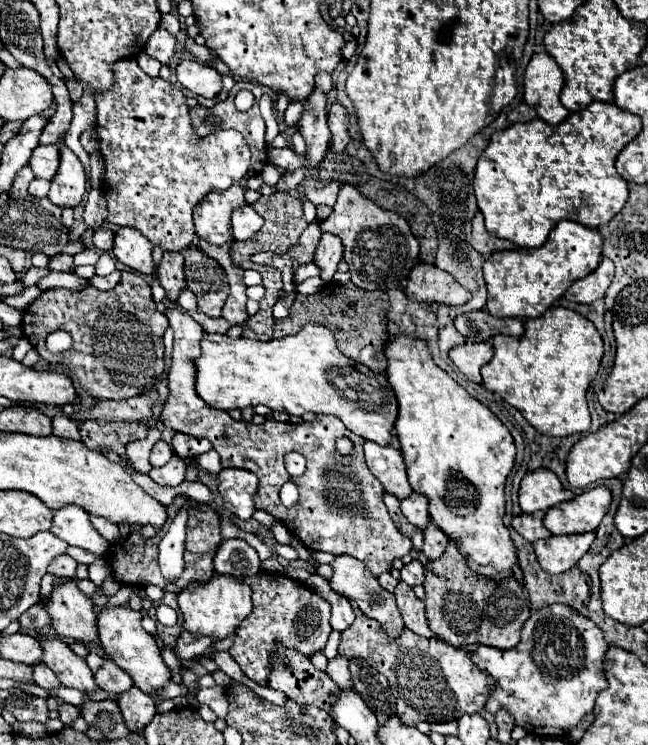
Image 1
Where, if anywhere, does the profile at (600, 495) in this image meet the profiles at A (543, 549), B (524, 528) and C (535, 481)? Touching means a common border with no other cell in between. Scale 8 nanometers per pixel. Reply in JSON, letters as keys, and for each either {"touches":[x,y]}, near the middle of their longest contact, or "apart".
{"A":{"touches":[573,533]},"B":{"touches":[545,526]},"C":{"touches":[560,503]}}

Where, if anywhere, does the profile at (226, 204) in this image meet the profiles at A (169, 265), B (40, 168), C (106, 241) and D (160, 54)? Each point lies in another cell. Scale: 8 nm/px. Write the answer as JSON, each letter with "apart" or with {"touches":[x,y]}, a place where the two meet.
{"A":"apart","B":"apart","C":"apart","D":"apart"}

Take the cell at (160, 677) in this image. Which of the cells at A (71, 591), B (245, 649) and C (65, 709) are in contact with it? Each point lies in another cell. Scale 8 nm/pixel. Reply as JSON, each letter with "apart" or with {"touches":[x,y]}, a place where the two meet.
{"A":{"touches":[96,627]},"B":"apart","C":"apart"}

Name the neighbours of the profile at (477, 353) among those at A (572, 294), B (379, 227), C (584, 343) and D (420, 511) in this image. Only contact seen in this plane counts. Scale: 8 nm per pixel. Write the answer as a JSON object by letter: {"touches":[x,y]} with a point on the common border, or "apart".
{"A":"apart","B":"apart","C":{"touches":[487,362]},"D":"apart"}

